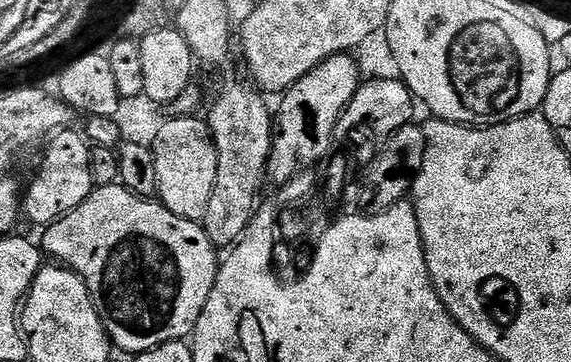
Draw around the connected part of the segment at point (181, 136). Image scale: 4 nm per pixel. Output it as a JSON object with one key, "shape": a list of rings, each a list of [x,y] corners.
{"shape":[[[173,116],[165,120],[151,146],[158,167],[158,200],[182,219],[203,222],[210,191],[214,191],[214,175],[218,175],[218,151],[207,120],[199,116]]]}

